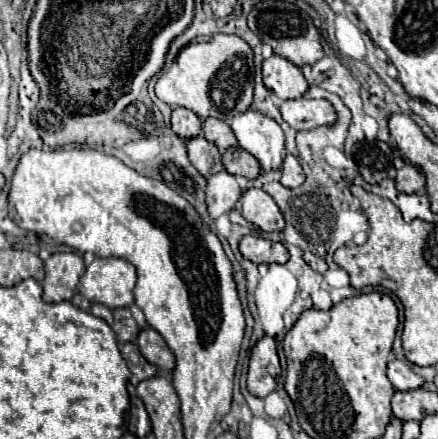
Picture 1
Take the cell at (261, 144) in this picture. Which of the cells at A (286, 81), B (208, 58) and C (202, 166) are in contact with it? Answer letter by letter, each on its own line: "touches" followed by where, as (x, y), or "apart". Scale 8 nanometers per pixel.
A: apart
B: touches (239, 114)
C: apart

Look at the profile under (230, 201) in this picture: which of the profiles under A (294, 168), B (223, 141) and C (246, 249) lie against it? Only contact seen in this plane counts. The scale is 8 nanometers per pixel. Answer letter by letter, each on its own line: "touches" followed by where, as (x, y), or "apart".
A: apart
B: apart
C: apart

